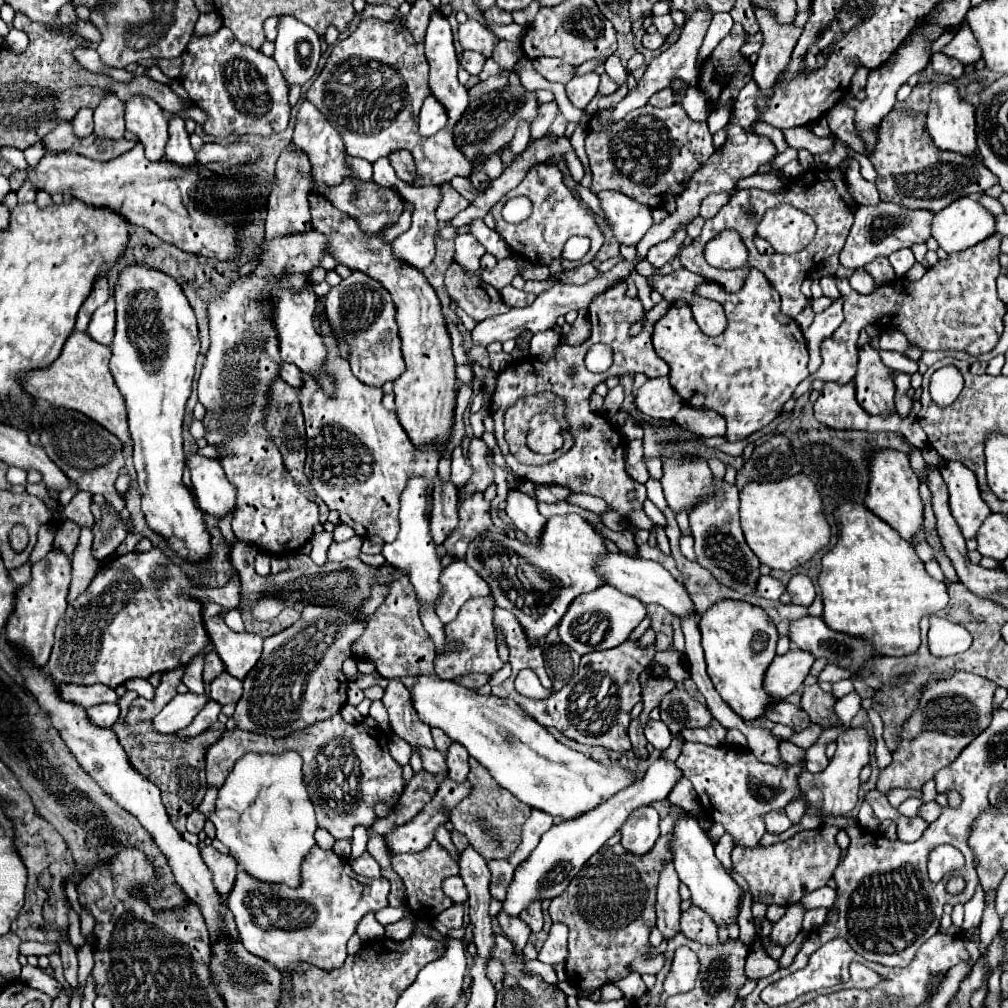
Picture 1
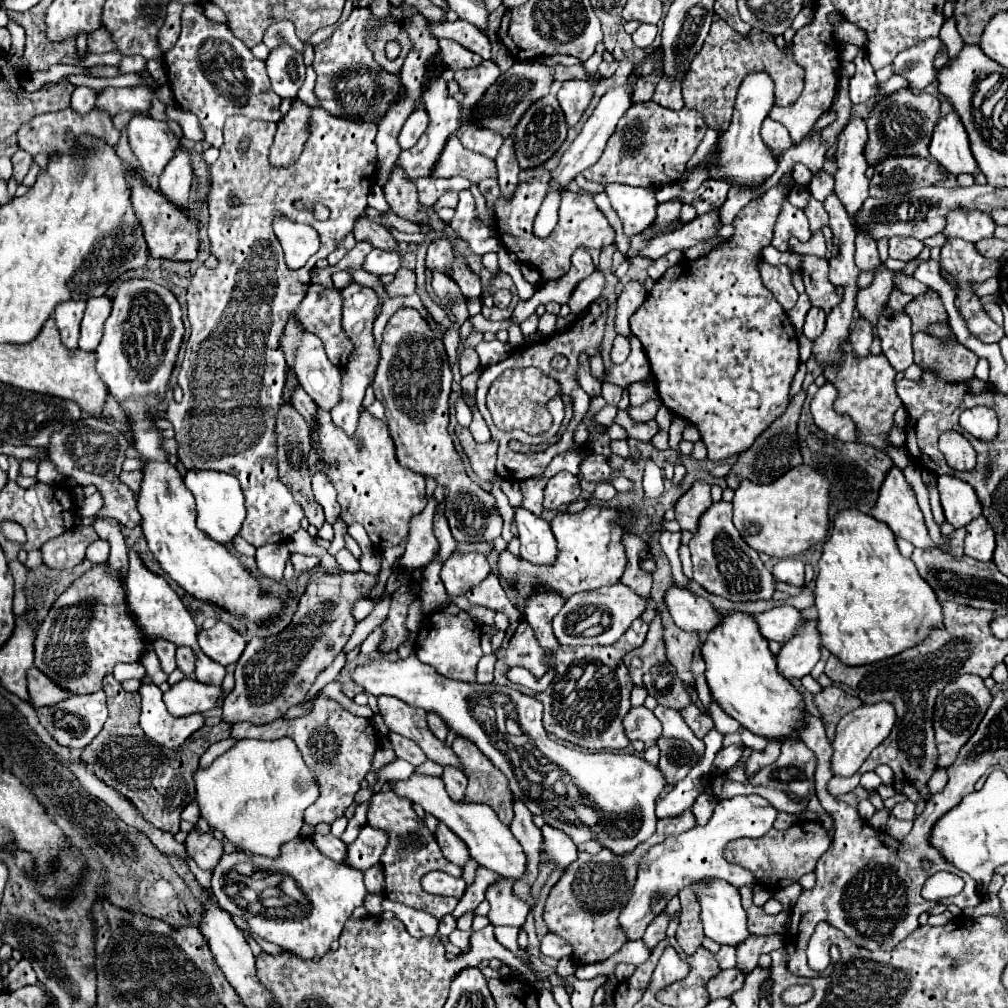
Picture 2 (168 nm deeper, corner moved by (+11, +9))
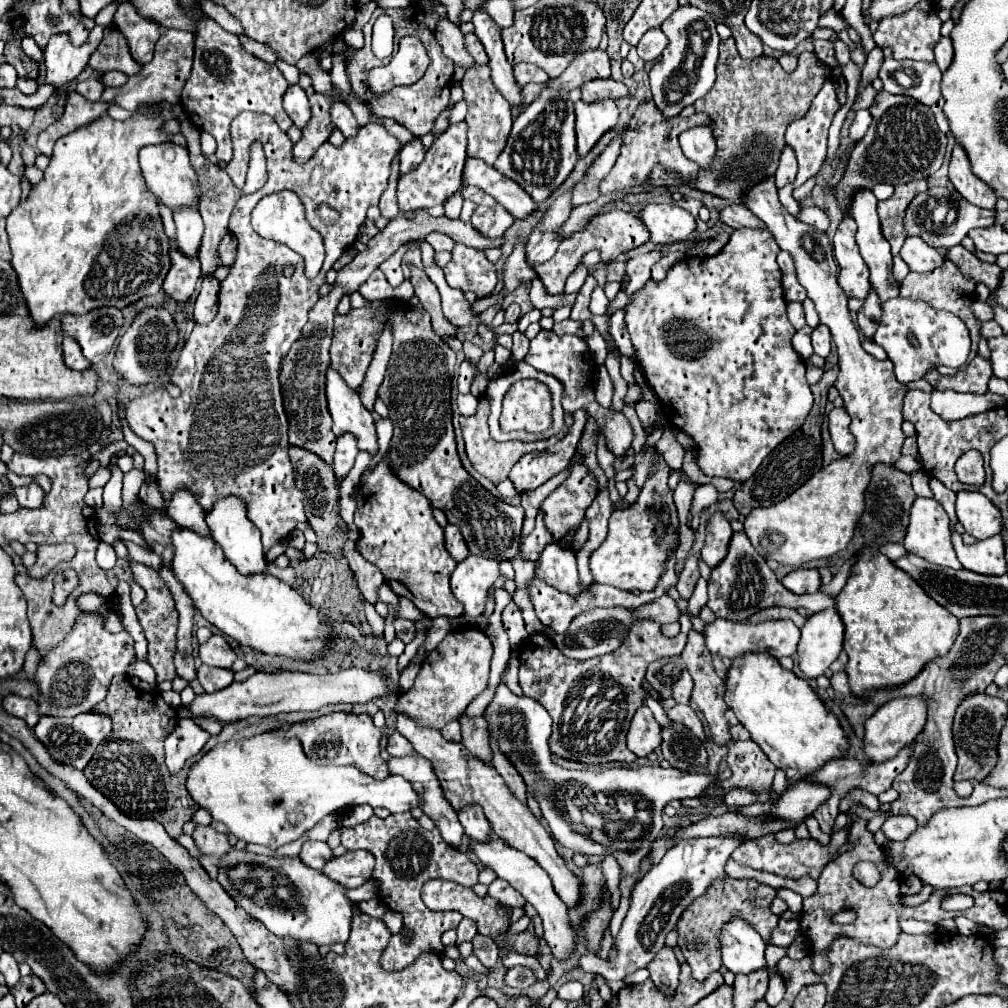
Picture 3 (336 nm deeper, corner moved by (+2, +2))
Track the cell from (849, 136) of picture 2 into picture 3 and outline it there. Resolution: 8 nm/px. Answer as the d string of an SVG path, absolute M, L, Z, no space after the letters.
M857 192L853 196L851 202L851 216L857 222L857 244L861 250L861 256L871 272L871 286L875 286L875 292L879 294L881 302L899 296L899 282L893 278L893 256L891 256L891 248L887 244L887 240L881 236L881 224L879 224L879 216L877 216L877 198L873 196L873 192Z

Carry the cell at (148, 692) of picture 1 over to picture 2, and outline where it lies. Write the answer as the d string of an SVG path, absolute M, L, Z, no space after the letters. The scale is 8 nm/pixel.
M142 681L138 693L142 697L140 727L144 729L146 737L154 739L164 747L182 745L182 741L186 741L194 731L204 725L204 717L200 713L186 717L170 717L162 700L163 693L156 683Z

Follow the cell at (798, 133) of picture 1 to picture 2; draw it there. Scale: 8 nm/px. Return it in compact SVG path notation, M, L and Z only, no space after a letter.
M764 119L760 135L762 135L764 143L772 149L772 155L774 155L774 157L778 157L780 151L792 147L792 139L790 139L788 129L786 129L782 123L778 123L778 121Z

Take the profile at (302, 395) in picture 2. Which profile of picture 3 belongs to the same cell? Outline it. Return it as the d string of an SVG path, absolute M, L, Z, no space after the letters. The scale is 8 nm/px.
M347 540L347 544L345 544L345 558L347 558L351 570L353 570L355 576L357 576L357 586L359 586L363 598L365 598L369 604L375 606L375 604L379 602L377 592L379 592L379 588L381 588L381 584L383 584L383 574L381 574L381 570L379 570L375 564L367 562L367 560L355 550L355 542L351 542L351 540Z

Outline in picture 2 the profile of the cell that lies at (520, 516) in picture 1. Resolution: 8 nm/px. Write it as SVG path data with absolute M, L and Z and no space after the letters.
M514 507L514 525L520 539L520 555L532 563L554 561L556 545L548 521L524 507Z

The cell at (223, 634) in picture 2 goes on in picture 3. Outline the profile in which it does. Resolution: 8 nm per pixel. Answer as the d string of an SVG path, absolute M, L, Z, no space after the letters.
M213 634L205 644L199 646L199 658L207 666L229 668L237 656L235 656L233 648L227 644L227 640L223 636Z

